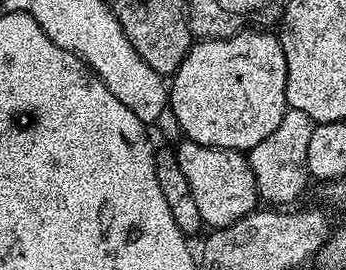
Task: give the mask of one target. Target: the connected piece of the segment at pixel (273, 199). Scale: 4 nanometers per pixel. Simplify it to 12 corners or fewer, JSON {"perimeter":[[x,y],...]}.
{"perimeter":[[289,108],[246,157],[257,195],[276,208],[310,182],[314,123]]}

